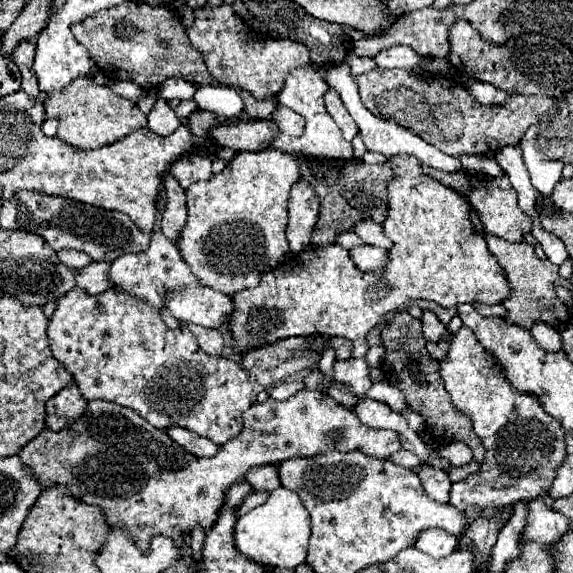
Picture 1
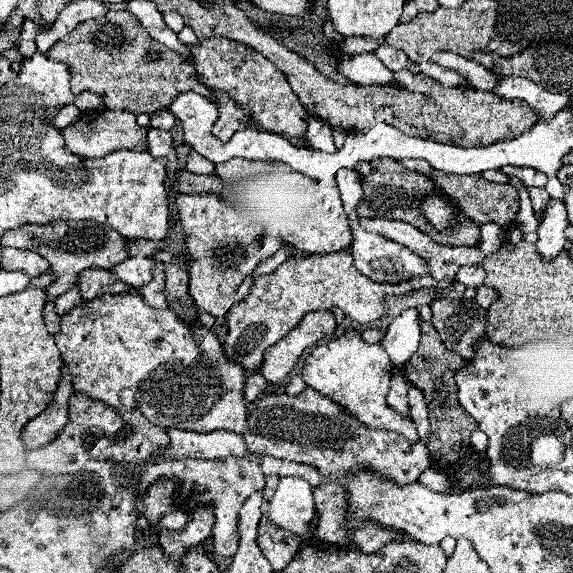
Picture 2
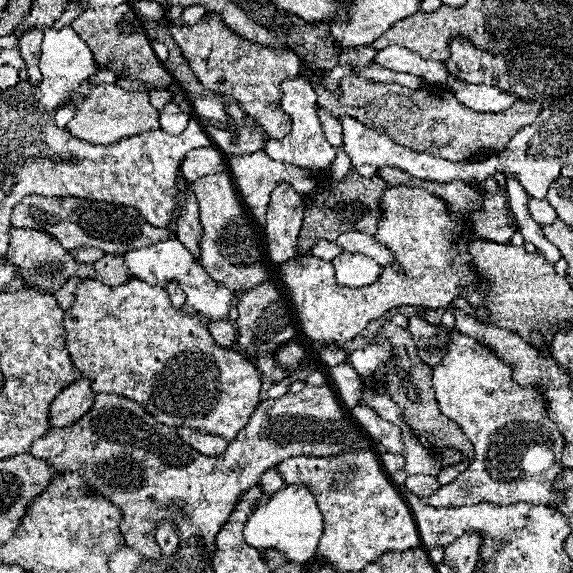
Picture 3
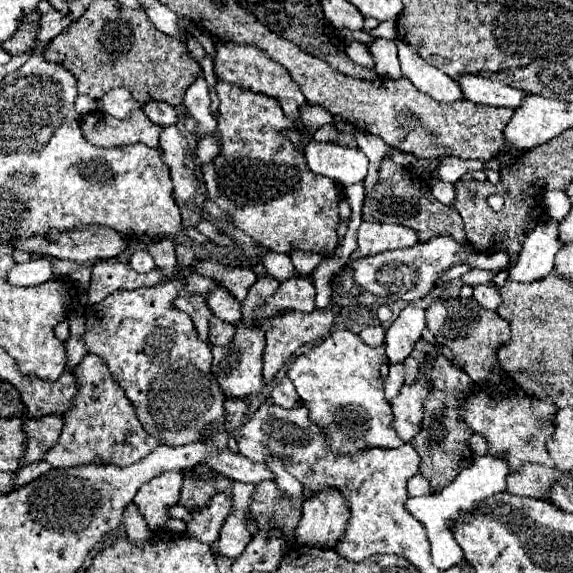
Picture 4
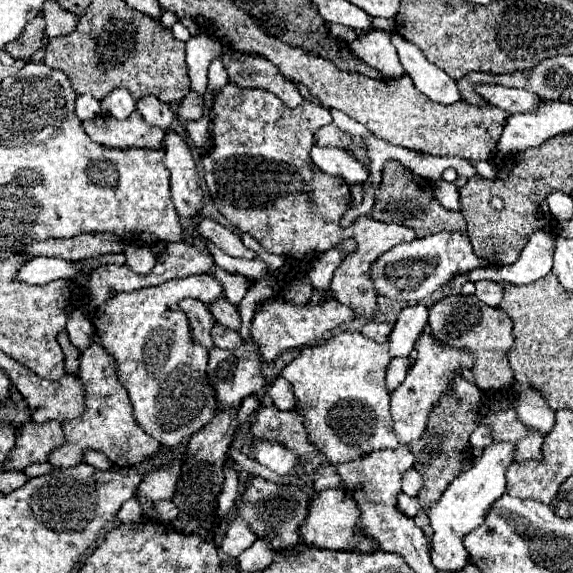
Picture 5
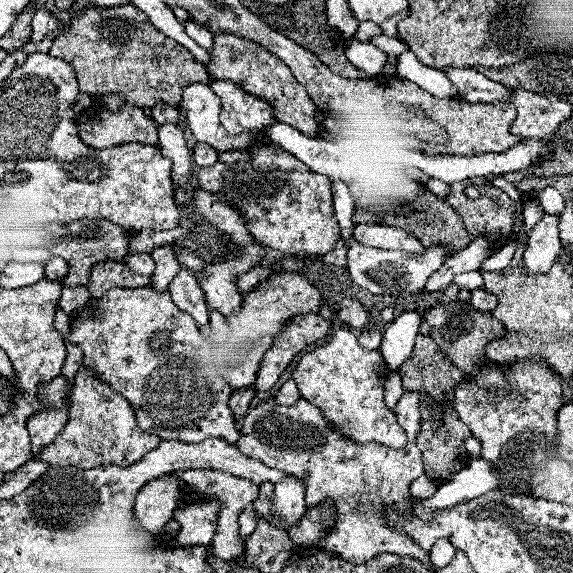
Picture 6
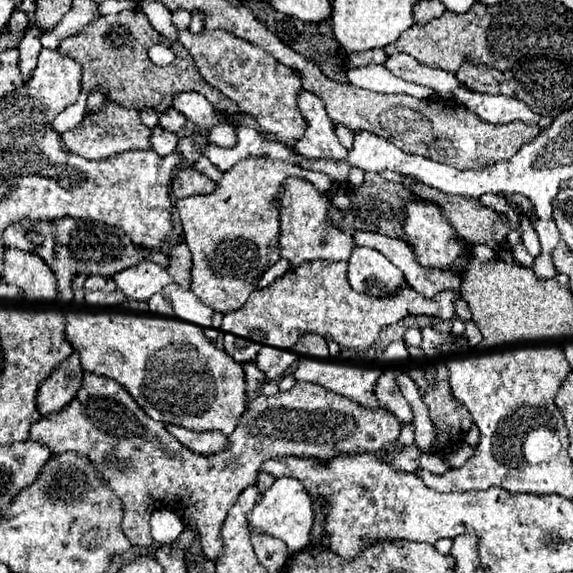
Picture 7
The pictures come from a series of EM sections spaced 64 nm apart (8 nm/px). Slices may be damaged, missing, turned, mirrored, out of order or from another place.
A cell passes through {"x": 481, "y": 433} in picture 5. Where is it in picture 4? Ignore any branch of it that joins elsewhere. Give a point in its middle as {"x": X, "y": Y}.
{"x": 478, "y": 445}

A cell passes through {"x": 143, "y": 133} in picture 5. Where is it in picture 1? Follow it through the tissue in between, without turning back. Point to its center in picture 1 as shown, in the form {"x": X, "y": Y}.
{"x": 91, "y": 116}

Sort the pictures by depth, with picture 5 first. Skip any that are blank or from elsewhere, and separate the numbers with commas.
5, 4, 6, 2, 7, 3, 1

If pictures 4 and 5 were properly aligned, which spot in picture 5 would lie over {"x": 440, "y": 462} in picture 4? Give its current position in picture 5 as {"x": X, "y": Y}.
{"x": 440, "y": 462}

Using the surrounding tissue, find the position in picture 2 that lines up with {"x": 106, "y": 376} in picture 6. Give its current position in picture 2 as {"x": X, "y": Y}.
{"x": 99, "y": 384}

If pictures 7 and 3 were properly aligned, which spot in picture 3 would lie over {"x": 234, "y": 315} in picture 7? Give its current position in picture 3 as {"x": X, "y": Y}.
{"x": 249, "y": 300}

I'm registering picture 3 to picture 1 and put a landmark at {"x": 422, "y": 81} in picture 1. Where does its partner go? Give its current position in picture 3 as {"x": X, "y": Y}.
{"x": 414, "y": 85}

